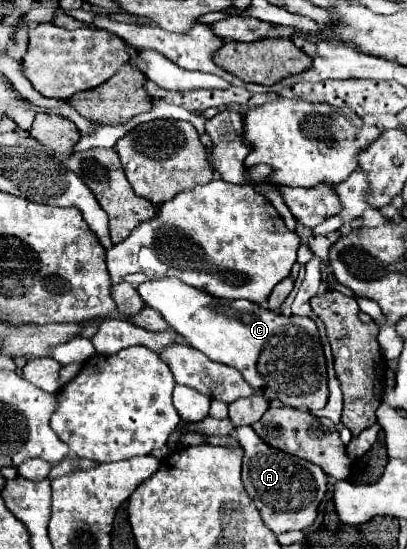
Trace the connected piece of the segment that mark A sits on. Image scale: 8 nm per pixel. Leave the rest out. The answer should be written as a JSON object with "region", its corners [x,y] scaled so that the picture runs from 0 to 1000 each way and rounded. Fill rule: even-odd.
{"region":[[[585,776],[580,794],[600,816],[595,838],[595,878],[609,903],[624,911],[649,954],[668,969],[752,965],[781,936],[781,918],[806,893],[806,867],[796,878],[796,856],[757,838],[737,838],[717,827],[688,823],[658,812],[619,776]],[[747,845],[747,849],[742,849]],[[747,900],[747,903],[742,903]]]}

